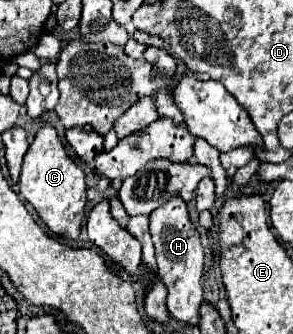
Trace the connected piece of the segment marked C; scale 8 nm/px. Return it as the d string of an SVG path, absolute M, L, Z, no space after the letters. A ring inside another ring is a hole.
M48 122L36 132L34 140L30 142L30 148L24 156L18 188L54 234L60 234L72 240L78 238L82 218L84 218L84 208L88 202L84 172L80 170L78 164L74 164L68 158L64 144L60 142L56 130Z

